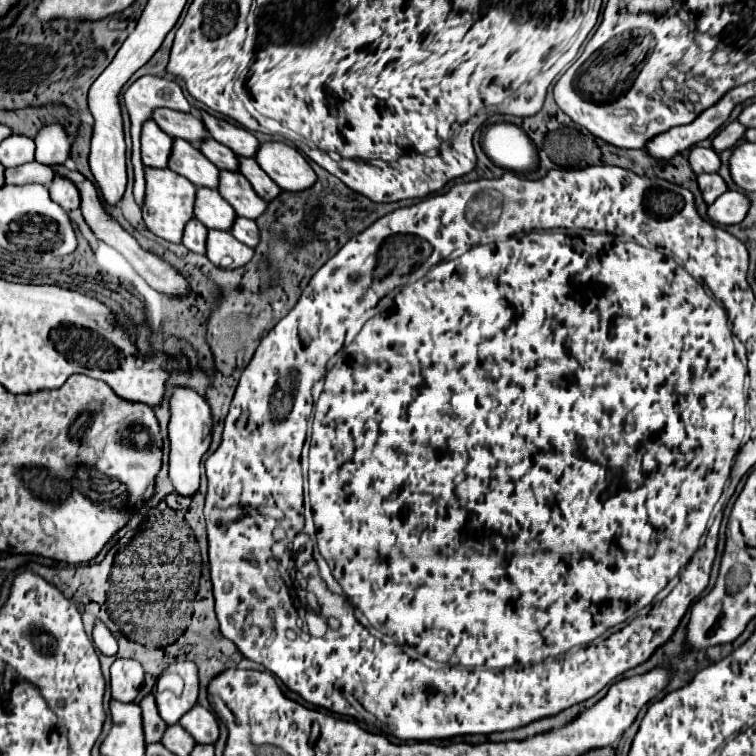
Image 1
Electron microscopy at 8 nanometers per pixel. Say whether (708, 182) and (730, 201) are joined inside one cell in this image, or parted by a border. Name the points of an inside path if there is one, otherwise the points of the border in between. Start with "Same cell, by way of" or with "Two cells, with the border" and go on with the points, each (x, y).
Two cells, with the border (708, 205), (711, 205), (718, 197), (720, 197), (720, 195), (722, 195), (722, 193), (725, 193), (728, 190)

